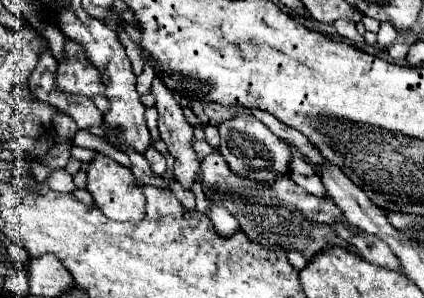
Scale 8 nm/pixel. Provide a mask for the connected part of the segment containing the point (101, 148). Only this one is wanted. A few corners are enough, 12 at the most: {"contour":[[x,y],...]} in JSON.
{"contour":[[87,130],[76,132],[74,145],[98,151],[132,168],[127,154]]}

